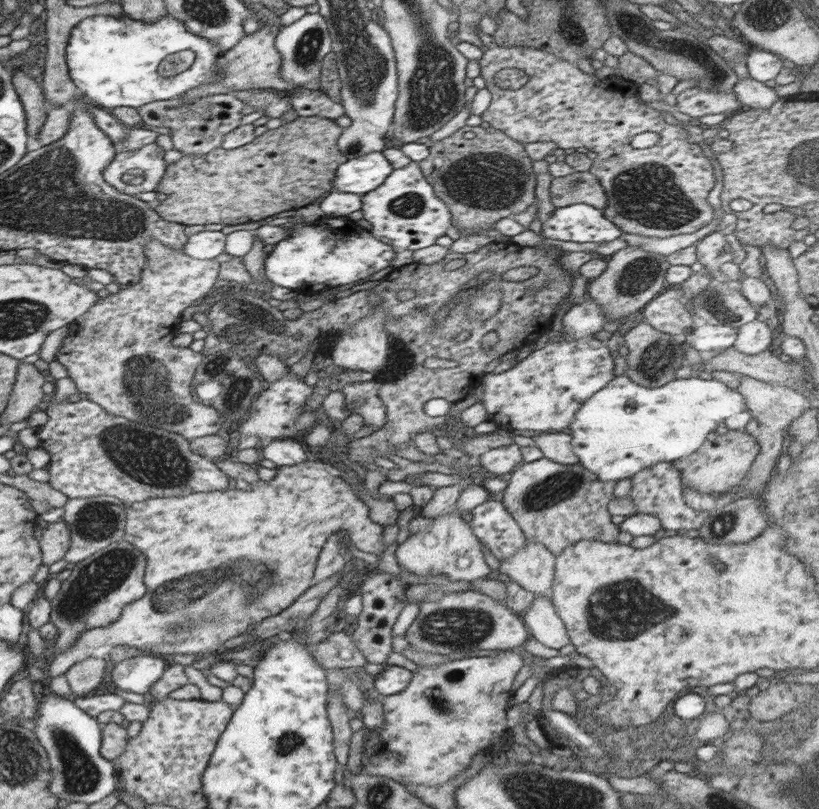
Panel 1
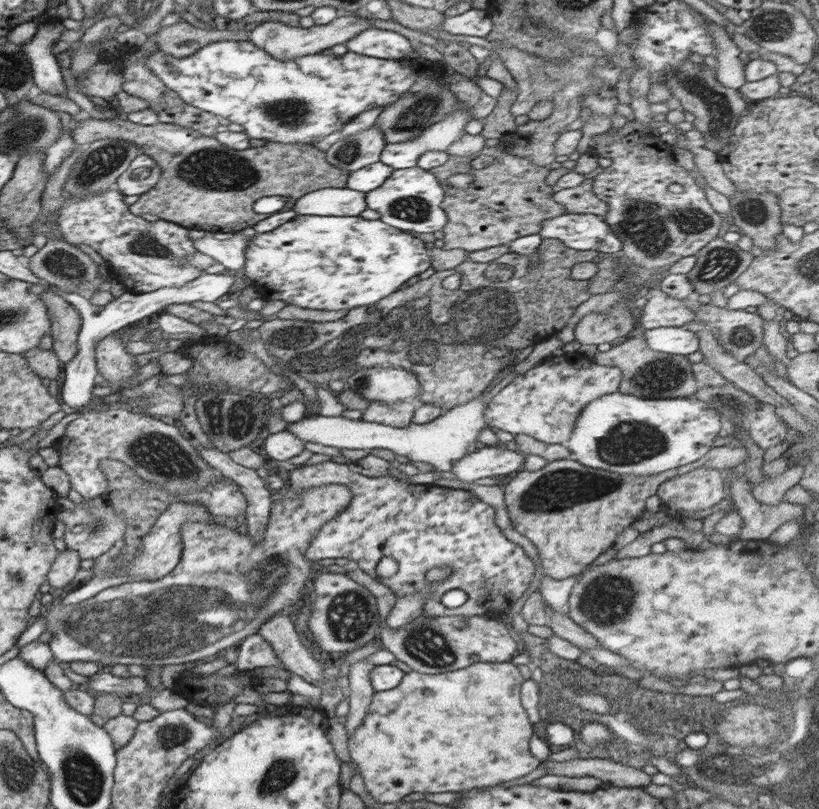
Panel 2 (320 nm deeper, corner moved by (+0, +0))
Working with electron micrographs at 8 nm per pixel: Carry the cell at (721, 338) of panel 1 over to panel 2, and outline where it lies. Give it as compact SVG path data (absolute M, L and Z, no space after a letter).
M681 327L646 329L644 337L654 352L686 357L692 352L700 351L698 335Z

